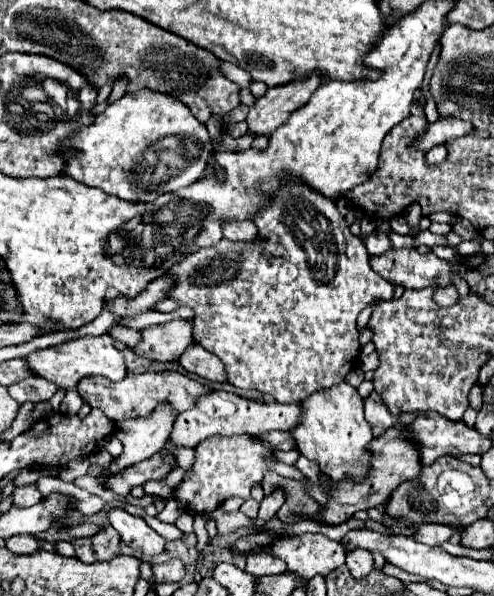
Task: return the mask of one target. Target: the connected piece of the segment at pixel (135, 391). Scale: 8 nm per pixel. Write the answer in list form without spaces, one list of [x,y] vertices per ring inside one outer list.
[[[149,371],[149,373],[129,373],[123,381],[109,381],[105,377],[85,377],[85,381],[81,381],[81,385],[77,385],[79,395],[91,405],[101,409],[109,419],[113,421],[123,421],[129,417],[139,417],[145,415],[149,411],[155,409],[155,405],[159,401],[169,401],[173,405],[173,409],[177,411],[187,411],[191,409],[197,399],[205,393],[211,393],[211,387],[203,385],[197,379],[191,379],[189,375],[183,375],[179,371]]]

